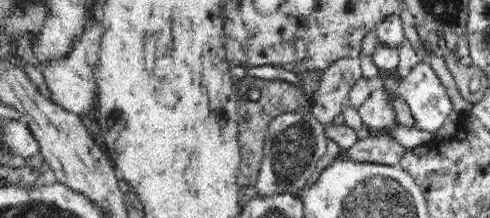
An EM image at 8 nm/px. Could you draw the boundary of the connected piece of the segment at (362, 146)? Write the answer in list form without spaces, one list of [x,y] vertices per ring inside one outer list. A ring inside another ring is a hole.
[[[366,133],[348,150],[340,150],[338,155],[348,155],[356,162],[370,162],[376,164],[399,166],[404,156],[404,148],[401,139],[391,138],[387,135],[375,137]]]

